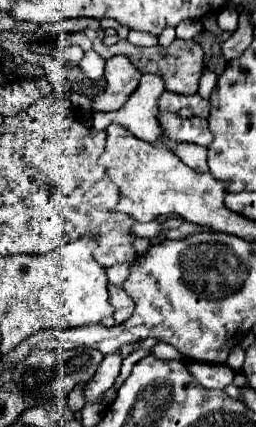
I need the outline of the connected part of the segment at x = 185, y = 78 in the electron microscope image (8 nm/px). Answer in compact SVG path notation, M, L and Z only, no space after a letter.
M100 39L94 41L94 51L98 51L98 55L102 59L110 59L114 55L126 55L142 73L158 73L164 77L164 83L168 87L168 91L172 93L180 93L180 95L190 95L190 93L196 93L198 91L198 83L200 83L200 77L204 73L204 51L202 47L194 41L194 39L174 39L170 43L170 47L162 47L162 45L156 45L156 47L136 47L128 41L118 41L116 45L102 45Z

